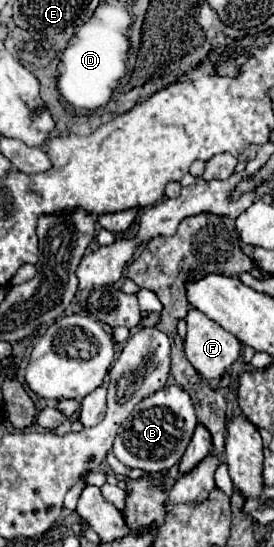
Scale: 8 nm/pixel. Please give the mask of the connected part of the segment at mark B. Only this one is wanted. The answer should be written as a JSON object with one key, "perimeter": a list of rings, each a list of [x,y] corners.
{"perimeter":[[[167,386],[147,396],[133,408],[127,420],[119,426],[113,444],[113,454],[129,468],[139,468],[145,472],[169,470],[181,460],[193,436],[195,426],[197,426],[197,416],[187,392],[179,386]]]}

